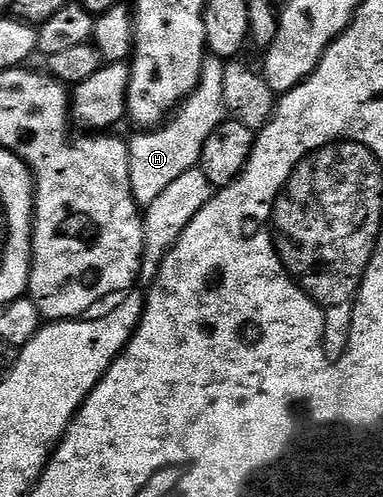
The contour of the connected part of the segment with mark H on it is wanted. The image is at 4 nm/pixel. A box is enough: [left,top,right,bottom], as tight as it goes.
[128,58,227,207]

